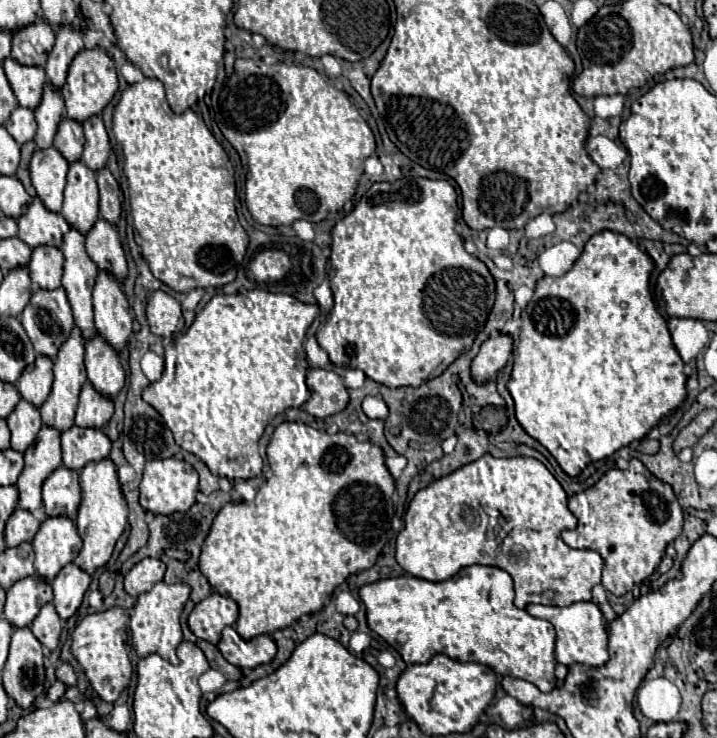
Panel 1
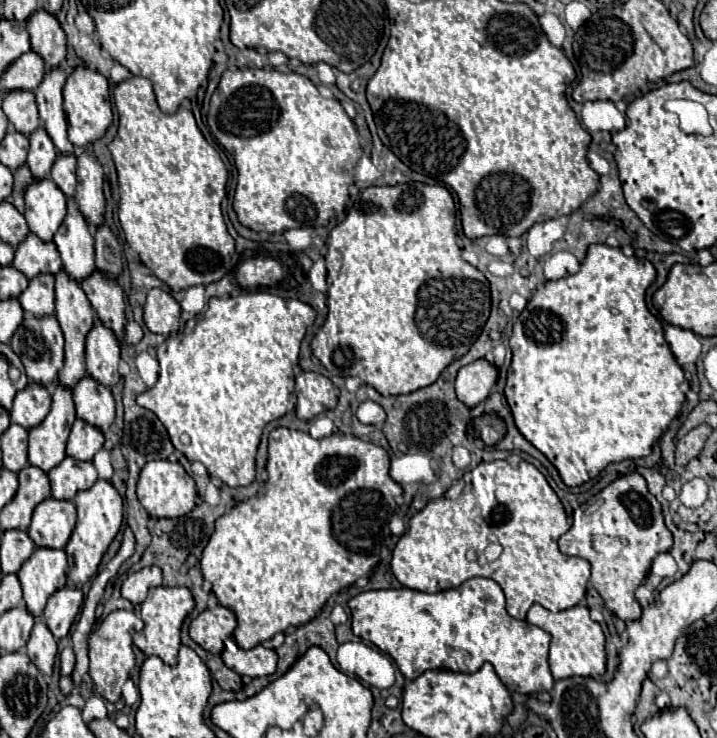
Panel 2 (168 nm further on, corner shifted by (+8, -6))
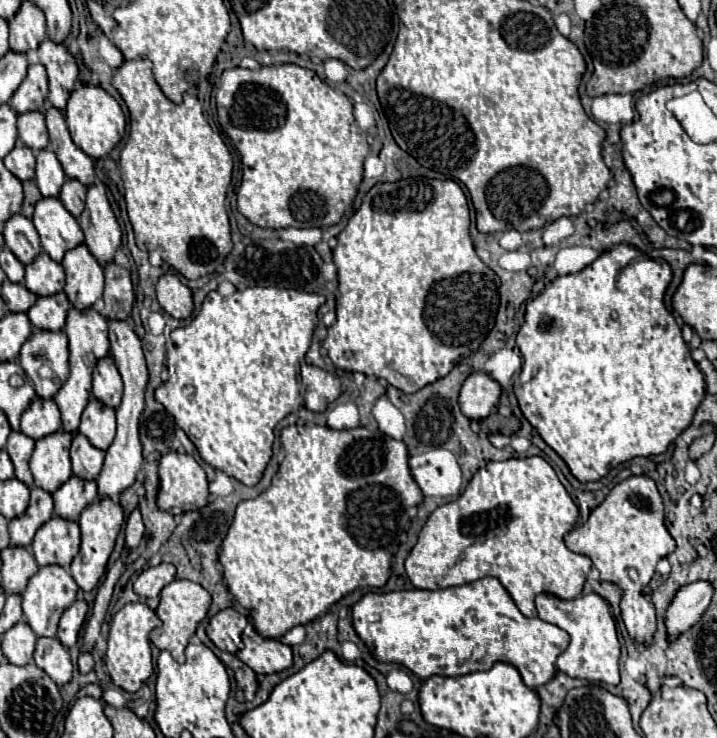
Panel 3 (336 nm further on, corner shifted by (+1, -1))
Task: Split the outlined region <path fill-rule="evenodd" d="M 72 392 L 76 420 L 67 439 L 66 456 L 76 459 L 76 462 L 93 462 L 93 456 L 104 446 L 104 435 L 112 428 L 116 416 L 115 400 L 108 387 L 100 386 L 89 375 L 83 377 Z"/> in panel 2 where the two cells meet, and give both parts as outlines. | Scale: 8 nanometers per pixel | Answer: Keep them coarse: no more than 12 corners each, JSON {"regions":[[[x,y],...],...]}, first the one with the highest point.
{"regions":[[[86,375],[72,392],[76,418],[103,434],[112,391]],[[76,418],[66,456],[93,462],[104,435]]]}

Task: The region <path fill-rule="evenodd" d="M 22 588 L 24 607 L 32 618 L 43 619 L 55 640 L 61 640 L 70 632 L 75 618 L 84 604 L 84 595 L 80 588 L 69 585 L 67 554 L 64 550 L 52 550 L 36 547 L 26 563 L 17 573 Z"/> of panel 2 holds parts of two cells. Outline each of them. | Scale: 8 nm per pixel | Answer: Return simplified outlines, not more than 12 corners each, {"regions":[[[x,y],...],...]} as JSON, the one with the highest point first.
{"regions":[[[36,547],[17,577],[28,614],[43,619],[69,585],[67,554]],[[67,585],[48,599],[43,620],[55,640],[70,632],[84,604]]]}

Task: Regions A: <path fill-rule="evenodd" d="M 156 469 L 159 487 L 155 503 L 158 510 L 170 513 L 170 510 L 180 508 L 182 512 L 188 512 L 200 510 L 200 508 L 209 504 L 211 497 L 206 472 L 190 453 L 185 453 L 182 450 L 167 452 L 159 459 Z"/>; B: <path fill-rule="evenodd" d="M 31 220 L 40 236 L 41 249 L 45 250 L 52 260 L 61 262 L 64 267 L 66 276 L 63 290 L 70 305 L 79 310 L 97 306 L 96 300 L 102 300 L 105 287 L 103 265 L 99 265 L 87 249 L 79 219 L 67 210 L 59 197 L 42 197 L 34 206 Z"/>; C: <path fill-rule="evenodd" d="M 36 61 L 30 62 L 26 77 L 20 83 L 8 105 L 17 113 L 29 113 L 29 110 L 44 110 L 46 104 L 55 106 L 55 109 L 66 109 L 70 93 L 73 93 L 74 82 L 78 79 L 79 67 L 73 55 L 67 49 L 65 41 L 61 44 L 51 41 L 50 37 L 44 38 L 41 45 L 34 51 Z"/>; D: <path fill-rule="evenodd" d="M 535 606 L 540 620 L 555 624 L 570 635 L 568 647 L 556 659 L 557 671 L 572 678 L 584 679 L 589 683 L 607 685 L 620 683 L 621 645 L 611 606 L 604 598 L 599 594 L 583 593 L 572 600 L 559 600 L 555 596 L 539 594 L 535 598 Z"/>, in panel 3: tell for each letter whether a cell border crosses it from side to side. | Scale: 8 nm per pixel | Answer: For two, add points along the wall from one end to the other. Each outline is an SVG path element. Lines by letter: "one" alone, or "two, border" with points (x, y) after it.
A: one
B: two, border (84, 241), (68, 249), (63, 254), (61, 262)
C: two, border (36, 61), (38, 60), (42, 64), (46, 72), (46, 80), (48, 82), (46, 103)
D: one

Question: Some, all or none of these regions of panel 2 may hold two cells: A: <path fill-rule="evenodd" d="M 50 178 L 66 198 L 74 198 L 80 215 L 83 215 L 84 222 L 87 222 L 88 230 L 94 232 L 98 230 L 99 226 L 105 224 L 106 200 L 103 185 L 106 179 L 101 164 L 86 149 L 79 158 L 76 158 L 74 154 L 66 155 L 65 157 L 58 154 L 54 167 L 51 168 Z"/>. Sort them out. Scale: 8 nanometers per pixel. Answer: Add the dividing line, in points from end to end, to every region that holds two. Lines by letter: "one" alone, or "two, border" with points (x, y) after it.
A: two, border (78, 158), (75, 167), (76, 185), (74, 197)

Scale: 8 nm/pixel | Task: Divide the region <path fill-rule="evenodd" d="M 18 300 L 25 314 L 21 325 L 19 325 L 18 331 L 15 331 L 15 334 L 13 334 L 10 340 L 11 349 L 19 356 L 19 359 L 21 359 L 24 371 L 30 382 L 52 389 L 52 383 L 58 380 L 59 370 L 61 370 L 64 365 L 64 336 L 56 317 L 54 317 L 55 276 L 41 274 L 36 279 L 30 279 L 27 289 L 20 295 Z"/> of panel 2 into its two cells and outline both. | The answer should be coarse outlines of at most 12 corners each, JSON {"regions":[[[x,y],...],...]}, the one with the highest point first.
{"regions":[[[55,276],[30,279],[18,298],[26,314],[55,314]],[[25,313],[10,346],[28,380],[52,389],[64,365],[56,317]]]}

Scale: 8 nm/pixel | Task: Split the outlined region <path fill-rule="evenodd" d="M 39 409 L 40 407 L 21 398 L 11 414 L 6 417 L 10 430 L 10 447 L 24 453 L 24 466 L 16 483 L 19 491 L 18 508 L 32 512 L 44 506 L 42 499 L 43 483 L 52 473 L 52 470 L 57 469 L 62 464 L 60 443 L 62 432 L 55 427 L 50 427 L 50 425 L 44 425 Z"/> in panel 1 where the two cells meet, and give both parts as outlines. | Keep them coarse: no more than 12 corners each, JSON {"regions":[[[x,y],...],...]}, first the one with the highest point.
{"regions":[[[21,398],[6,417],[12,449],[24,453],[44,425]],[[43,425],[24,451],[18,508],[44,506],[43,483],[62,464],[59,429]]]}

